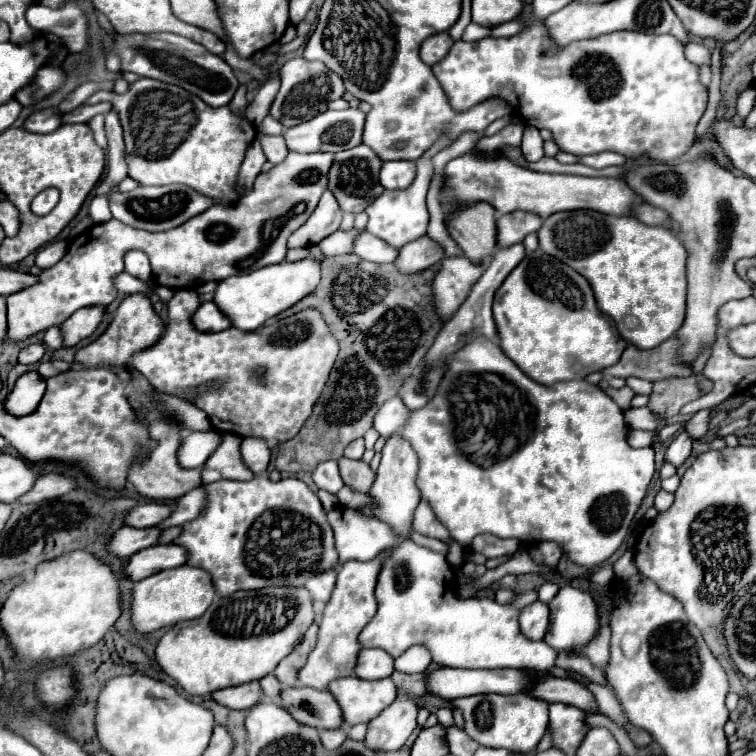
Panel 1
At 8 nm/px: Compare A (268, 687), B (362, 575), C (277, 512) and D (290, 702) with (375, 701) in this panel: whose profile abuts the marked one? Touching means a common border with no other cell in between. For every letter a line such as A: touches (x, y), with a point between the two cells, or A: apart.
A: apart
B: touches (339, 678)
C: apart
D: touches (338, 704)

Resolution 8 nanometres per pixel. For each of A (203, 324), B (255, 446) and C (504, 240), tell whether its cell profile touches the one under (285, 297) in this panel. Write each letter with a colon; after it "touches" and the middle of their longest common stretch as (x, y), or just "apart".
A: touches (222, 312)
B: apart
C: apart

